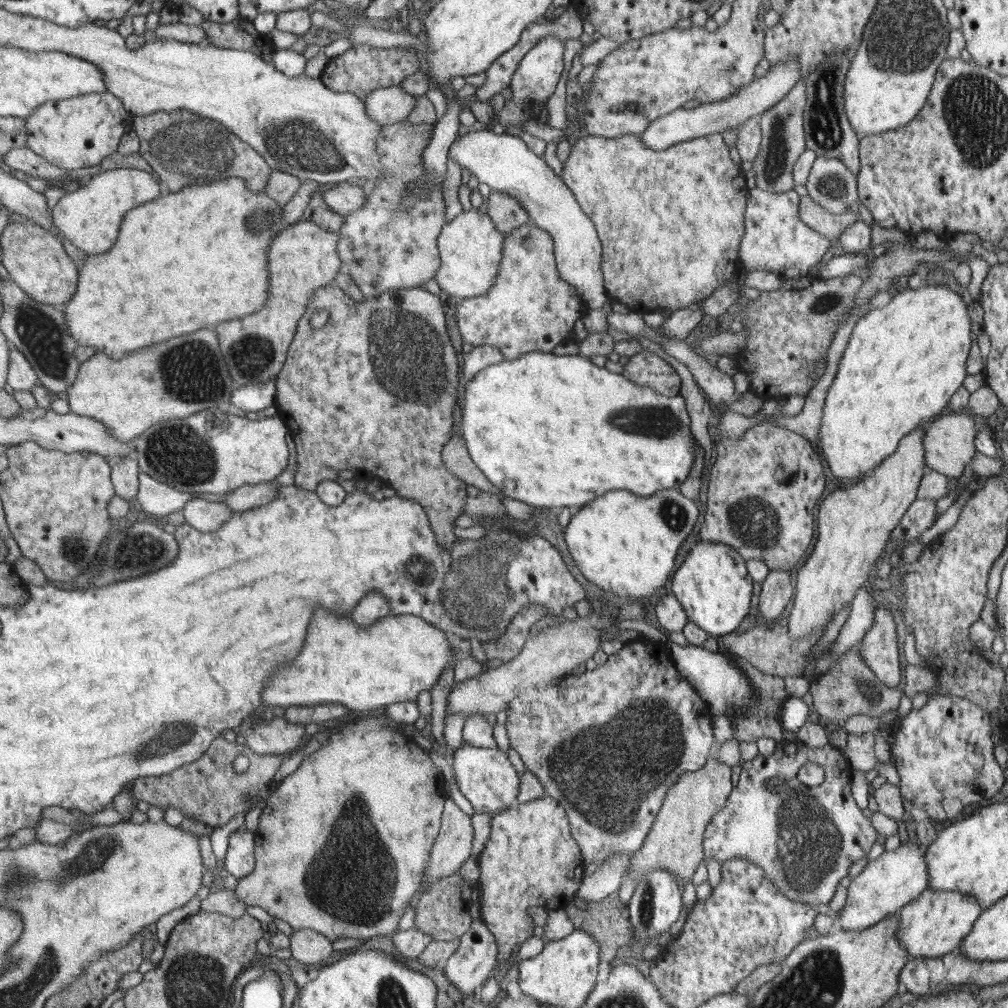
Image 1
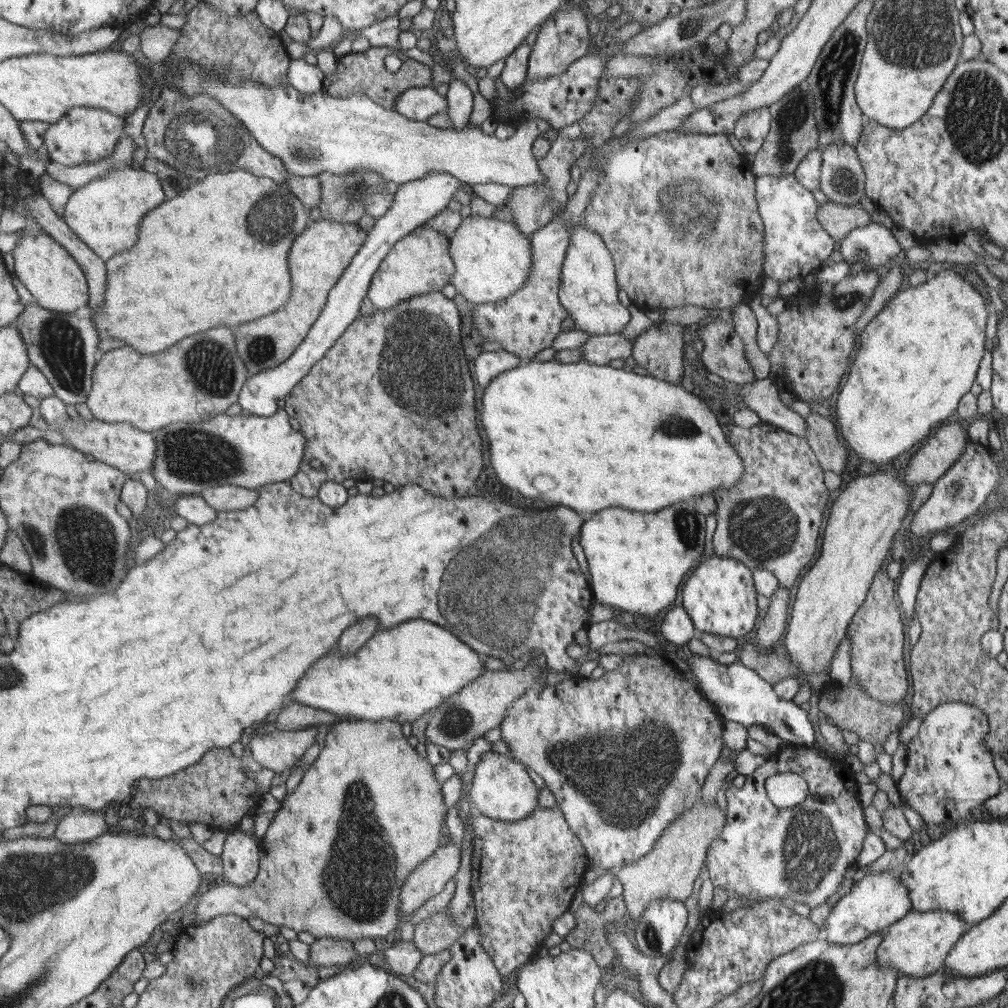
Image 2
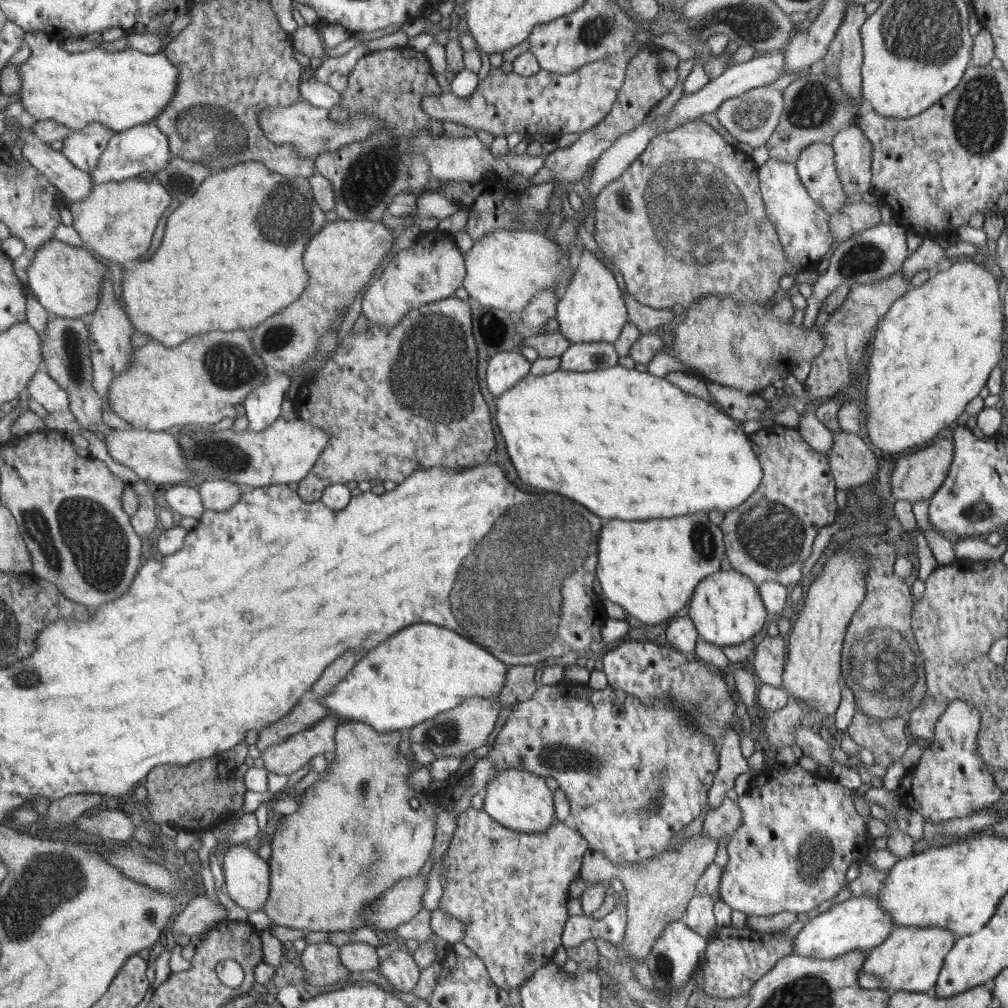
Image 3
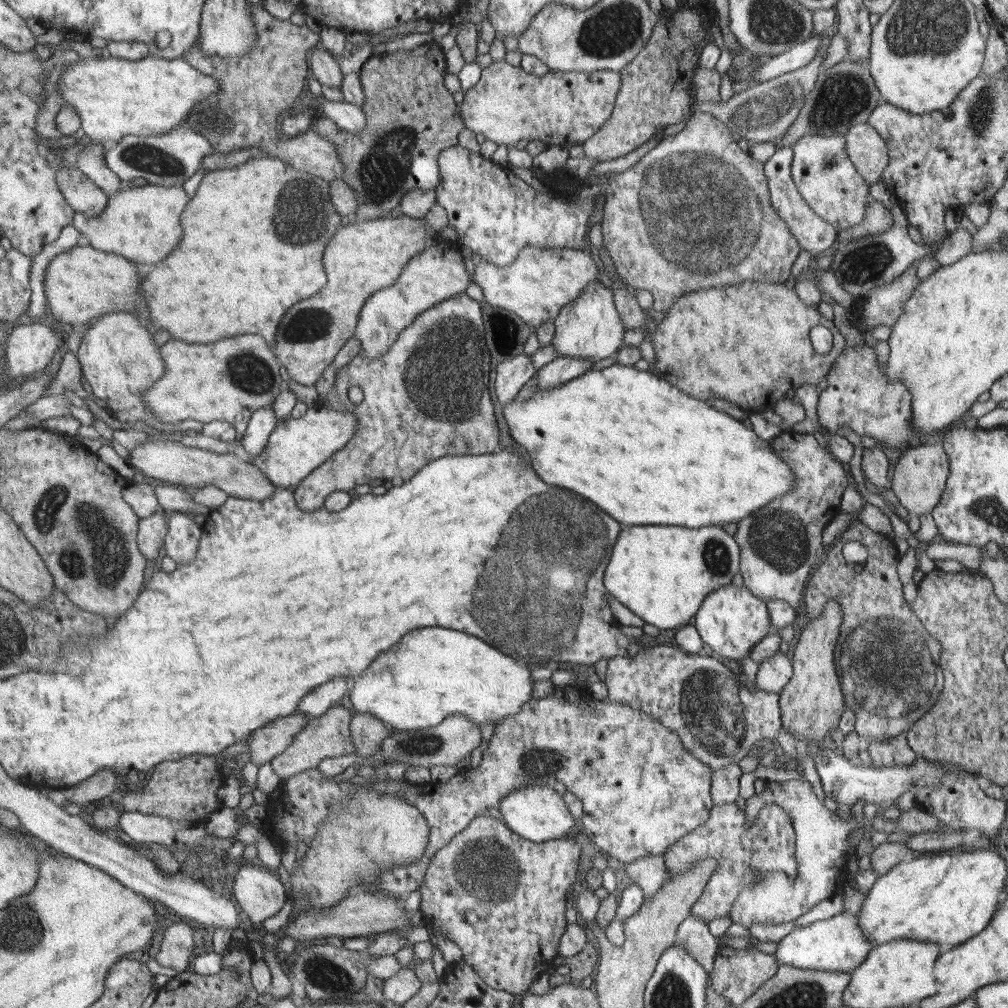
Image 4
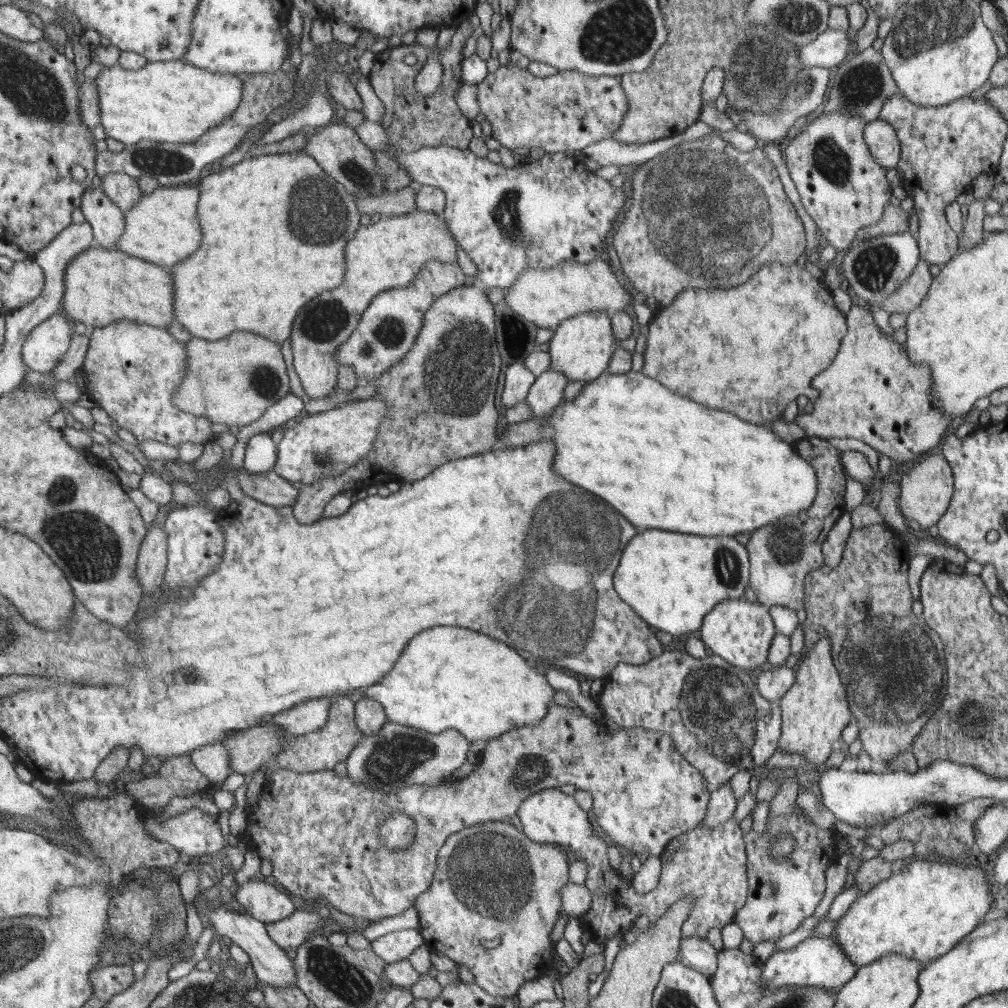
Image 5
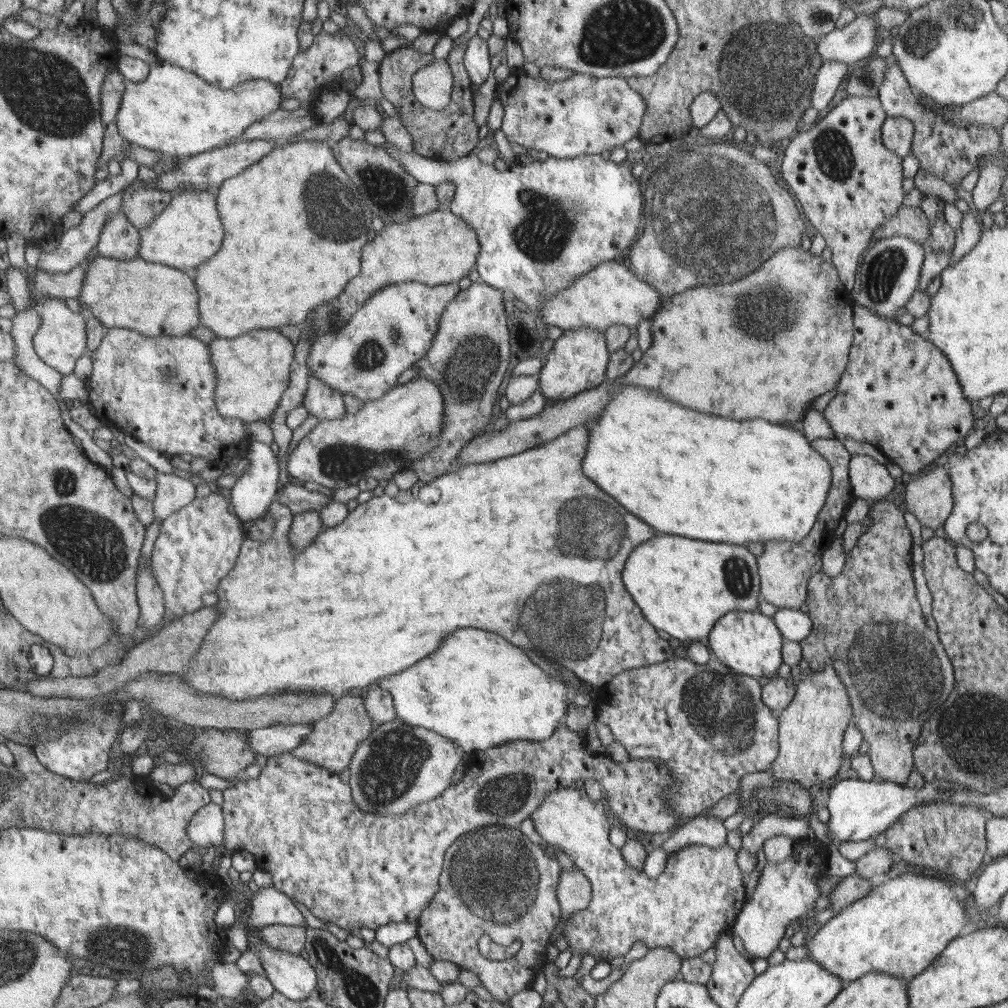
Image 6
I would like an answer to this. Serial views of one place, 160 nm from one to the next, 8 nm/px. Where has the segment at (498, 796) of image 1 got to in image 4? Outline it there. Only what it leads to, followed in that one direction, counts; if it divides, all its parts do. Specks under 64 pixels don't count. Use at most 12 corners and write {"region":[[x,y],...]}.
{"region":[[552,786],[517,788],[498,809],[515,833],[565,838],[576,820]]}

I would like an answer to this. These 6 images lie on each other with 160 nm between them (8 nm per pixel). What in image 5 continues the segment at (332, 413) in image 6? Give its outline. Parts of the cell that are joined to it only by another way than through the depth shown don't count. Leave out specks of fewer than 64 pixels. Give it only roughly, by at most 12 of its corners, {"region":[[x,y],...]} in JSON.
{"region":[[416,210],[361,226],[341,286],[292,328],[311,399],[376,296],[431,260],[456,263],[446,220]]}

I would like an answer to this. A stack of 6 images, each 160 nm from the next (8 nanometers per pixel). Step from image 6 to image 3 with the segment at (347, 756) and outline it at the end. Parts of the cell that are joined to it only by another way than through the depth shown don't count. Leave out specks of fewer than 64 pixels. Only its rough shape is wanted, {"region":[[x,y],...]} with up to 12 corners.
{"region":[[339,717],[261,751],[266,770],[290,775],[334,752]]}

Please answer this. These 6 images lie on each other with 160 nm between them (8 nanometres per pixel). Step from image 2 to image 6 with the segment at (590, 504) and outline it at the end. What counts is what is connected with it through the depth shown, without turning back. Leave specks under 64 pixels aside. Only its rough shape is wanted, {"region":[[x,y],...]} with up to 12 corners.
{"region":[[617,386],[587,477],[658,533],[800,542],[802,432]]}

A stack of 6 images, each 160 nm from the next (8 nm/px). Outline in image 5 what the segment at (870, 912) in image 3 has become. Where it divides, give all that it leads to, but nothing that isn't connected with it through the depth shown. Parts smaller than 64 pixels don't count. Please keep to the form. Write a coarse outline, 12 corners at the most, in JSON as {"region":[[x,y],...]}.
{"region":[[833,935],[774,951],[764,993],[844,986],[858,970]]}

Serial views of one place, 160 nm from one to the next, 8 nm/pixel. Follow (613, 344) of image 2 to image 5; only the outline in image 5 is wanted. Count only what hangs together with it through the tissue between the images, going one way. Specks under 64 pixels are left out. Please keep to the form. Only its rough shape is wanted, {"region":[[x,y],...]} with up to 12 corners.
{"region":[[549,368],[524,401],[536,417],[561,404],[566,376]]}

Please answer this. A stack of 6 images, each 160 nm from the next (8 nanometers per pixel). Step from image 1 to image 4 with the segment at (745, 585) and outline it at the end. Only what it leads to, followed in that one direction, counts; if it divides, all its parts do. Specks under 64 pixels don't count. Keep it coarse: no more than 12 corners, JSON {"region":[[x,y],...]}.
{"region":[[720,586],[693,626],[714,655],[737,662],[773,630],[767,603]]}

